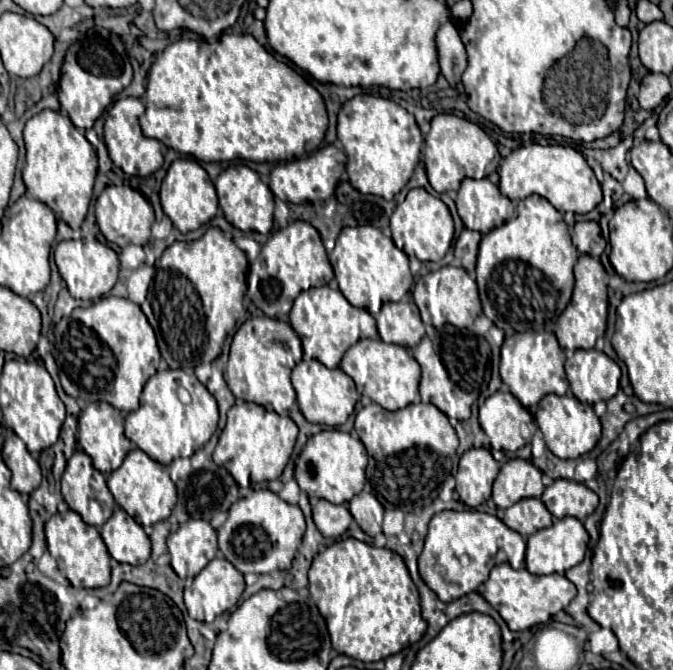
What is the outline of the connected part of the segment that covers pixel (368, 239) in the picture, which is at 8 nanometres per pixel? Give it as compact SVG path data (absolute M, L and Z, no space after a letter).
M372 225L362 227L344 227L336 239L336 247L330 253L330 263L336 273L336 281L344 297L358 308L369 308L372 315L377 315L385 303L398 303L408 300L414 280L408 257L394 241L382 235L380 229Z

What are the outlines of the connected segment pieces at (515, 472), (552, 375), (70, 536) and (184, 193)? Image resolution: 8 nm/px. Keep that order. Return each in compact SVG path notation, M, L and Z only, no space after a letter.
M510 459L493 483L491 499L500 509L508 509L520 499L540 497L542 491L542 471L532 461Z
M514 333L504 339L502 345L502 361L500 361L500 377L510 389L510 393L524 405L534 407L542 395L556 393L564 395L568 391L568 379L564 373L564 351L558 345L554 333Z
M68 511L58 521L58 535L60 535L60 559L58 569L60 573L74 585L74 587L104 587L110 583L110 553L102 543L102 537L96 527L82 521L76 511Z
M176 159L170 165L170 169L164 177L162 189L160 189L160 201L162 201L164 213L172 219L174 227L180 233L196 231L198 227L208 223L218 211L218 197L216 197L214 183L208 177L208 173L194 159Z

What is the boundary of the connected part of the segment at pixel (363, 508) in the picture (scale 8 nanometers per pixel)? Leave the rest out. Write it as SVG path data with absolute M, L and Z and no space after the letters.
M364 489L360 495L356 495L350 503L348 509L354 517L354 521L362 527L364 533L370 537L378 535L382 531L382 517L384 517L384 507L378 503L374 492Z

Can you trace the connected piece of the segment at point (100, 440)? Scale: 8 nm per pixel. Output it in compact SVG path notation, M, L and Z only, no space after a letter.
M90 403L78 418L78 444L82 451L86 451L92 457L92 463L98 471L102 473L110 473L114 469L118 469L126 457L126 453L130 451L132 443L128 441L128 437L124 435L124 417L120 415L118 409L110 407L110 403Z

